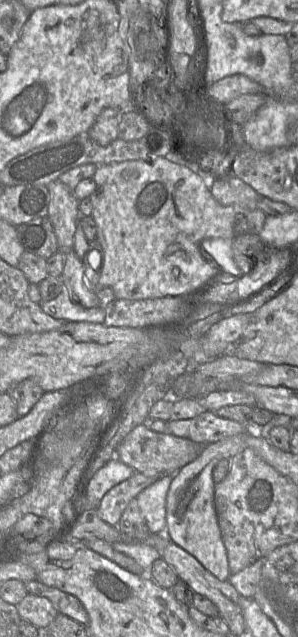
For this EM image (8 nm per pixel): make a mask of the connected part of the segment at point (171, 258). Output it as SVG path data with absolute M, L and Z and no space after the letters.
M158 157L151 160L128 160L107 165L97 165L97 170L92 179L96 184L96 188L90 196L93 206L91 216L96 223L96 240L100 243L104 253L99 284L103 288L112 289L115 299L145 300L163 297L182 297L190 299L195 294L203 294L208 285L214 282L215 277L221 272L228 273L232 276L240 276L243 273L249 272L246 263L247 256L240 255L240 251L238 251L238 260L236 262L233 249L233 222L236 214L240 210L232 206L220 205L213 197L209 188L205 185L203 179L187 166L173 162L166 157Z

